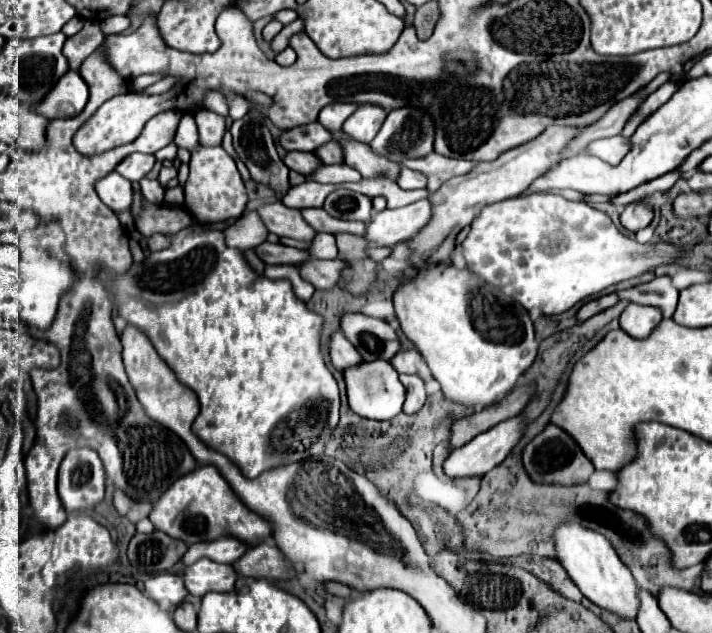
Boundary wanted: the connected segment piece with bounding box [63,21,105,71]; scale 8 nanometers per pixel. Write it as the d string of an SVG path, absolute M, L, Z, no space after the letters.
M85 21L83 29L65 41L63 55L65 55L67 61L69 61L69 69L79 71L81 63L83 63L97 47L101 47L103 41L105 41L105 35L101 33L99 23L95 23L95 21Z

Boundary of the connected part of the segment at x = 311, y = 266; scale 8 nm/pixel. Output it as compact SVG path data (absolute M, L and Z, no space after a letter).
M309 259L305 263L299 265L301 277L305 281L309 281L315 289L333 289L339 279L341 273L345 269L345 261L343 259L333 259L333 261L319 261L319 259Z

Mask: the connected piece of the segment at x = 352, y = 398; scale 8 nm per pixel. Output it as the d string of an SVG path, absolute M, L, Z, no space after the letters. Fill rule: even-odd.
M371 361L365 365L357 365L353 369L347 369L345 373L345 383L347 383L347 397L349 397L349 407L365 417L365 419L377 419L377 421L389 421L403 413L403 403L405 403L405 387L401 385L397 371L393 369L391 363L387 361Z

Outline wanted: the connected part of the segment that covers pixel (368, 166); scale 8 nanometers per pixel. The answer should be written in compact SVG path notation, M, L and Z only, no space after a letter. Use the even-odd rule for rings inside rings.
M341 139L341 145L345 151L345 163L357 169L365 179L389 177L391 181L397 181L397 177L401 175L401 165L373 153L369 145L359 141L349 141L349 139L347 141Z

